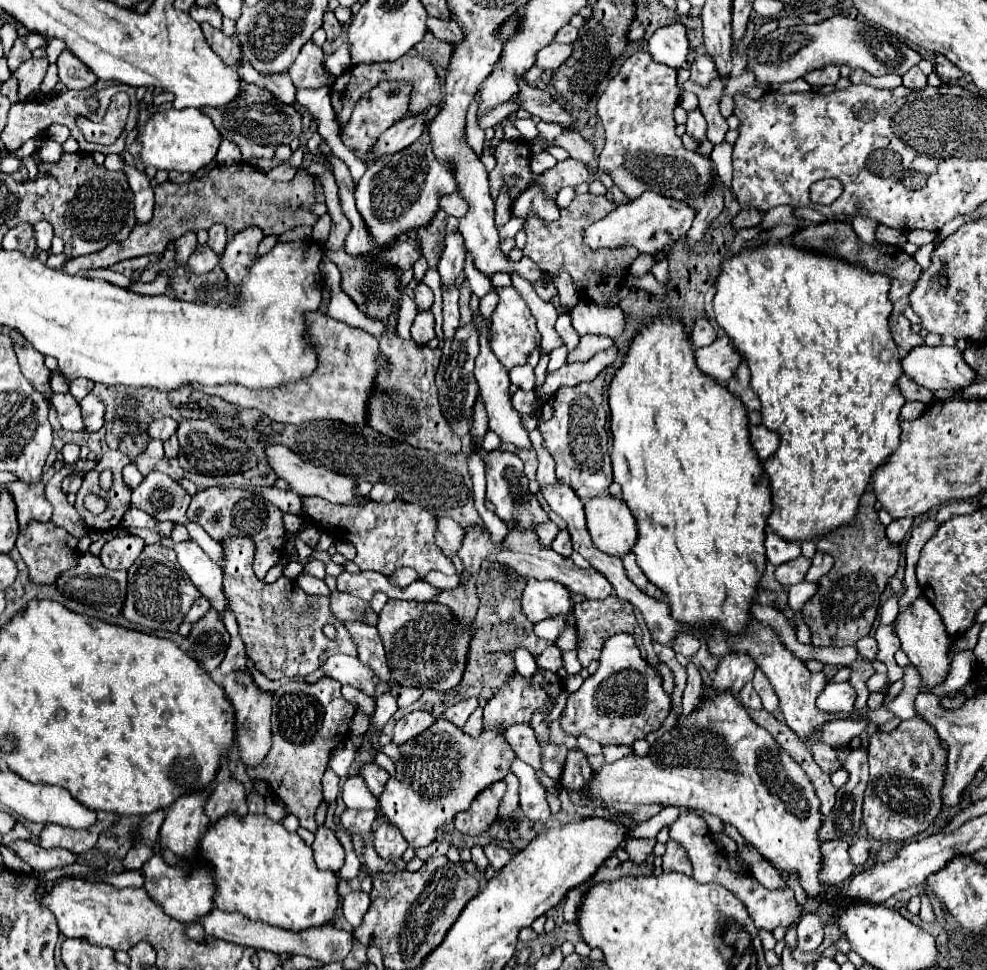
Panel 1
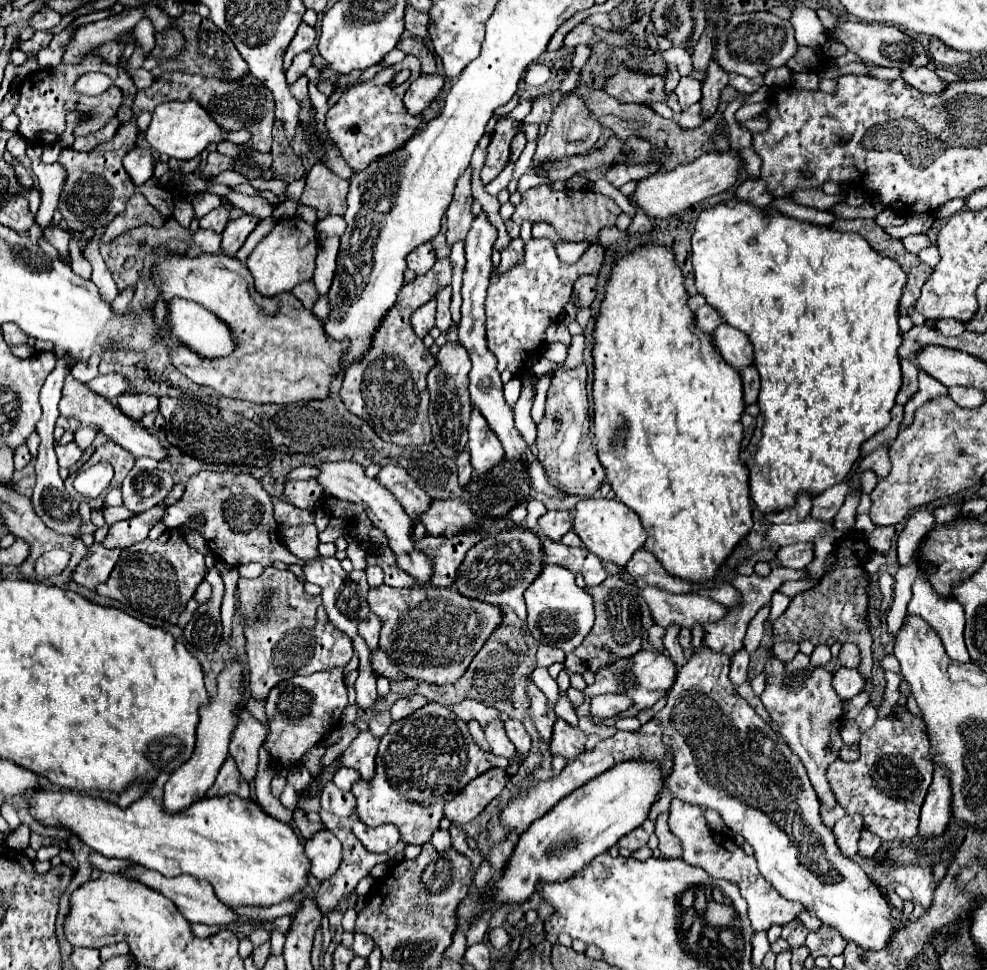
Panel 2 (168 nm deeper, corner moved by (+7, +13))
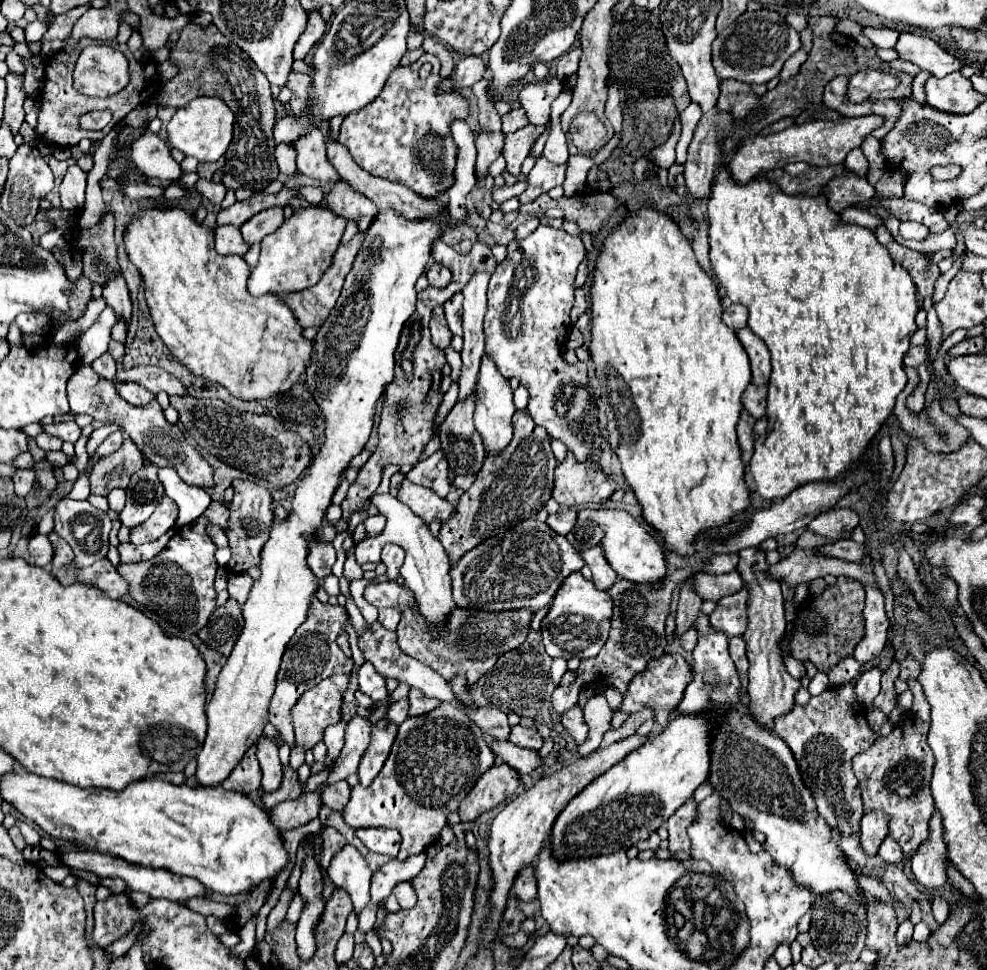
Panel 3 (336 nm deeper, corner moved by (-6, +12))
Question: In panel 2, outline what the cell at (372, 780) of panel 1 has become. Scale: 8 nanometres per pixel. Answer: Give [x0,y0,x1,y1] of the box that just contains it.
[342,730,378,780]

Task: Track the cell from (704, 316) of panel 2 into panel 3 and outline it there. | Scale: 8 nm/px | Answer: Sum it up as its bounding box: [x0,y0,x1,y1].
[723,305,747,331]

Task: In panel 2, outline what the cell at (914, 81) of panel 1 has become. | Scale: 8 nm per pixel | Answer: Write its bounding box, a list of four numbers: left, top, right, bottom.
[902,68,948,94]

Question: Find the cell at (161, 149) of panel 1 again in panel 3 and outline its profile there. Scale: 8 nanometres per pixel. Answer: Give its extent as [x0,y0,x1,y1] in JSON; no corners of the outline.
[167,97,233,161]

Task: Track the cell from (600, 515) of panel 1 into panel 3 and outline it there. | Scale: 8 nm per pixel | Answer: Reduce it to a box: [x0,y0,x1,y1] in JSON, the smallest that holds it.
[577,509,665,583]

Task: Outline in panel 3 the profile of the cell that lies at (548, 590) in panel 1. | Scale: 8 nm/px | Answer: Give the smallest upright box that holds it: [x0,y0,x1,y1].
[541,573,613,659]

